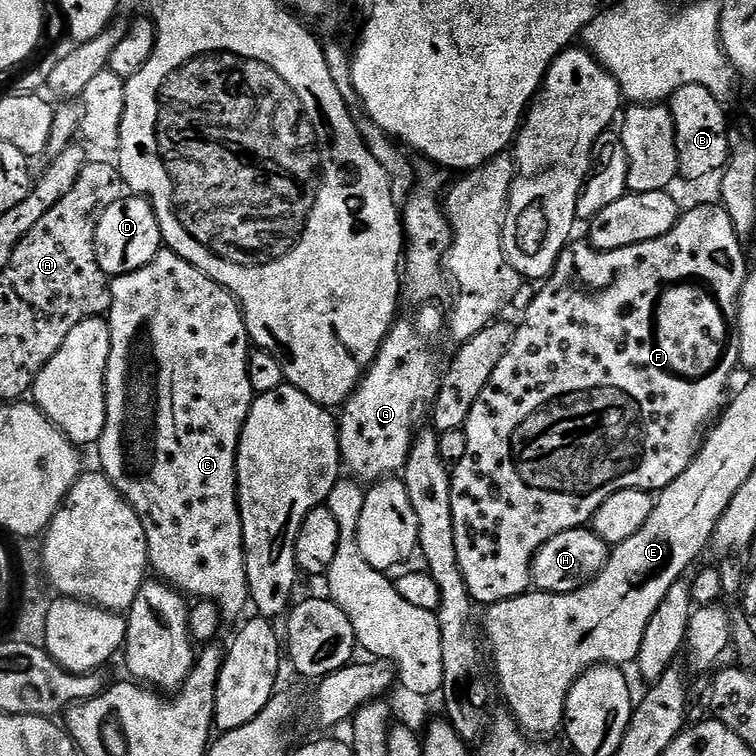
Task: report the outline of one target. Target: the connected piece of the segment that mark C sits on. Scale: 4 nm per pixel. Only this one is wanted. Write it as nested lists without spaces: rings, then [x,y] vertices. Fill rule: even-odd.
[[[162,250],[146,266],[125,276],[115,277],[111,285],[112,307],[106,313],[110,326],[110,358],[104,375],[106,426],[100,435],[98,445],[101,464],[99,467],[112,481],[112,485],[128,499],[130,506],[138,514],[142,522],[142,530],[146,530],[148,562],[151,571],[159,579],[171,584],[177,592],[187,594],[192,598],[213,600],[225,617],[236,616],[244,607],[247,609],[250,604],[244,569],[244,535],[240,517],[240,498],[236,486],[236,455],[240,445],[240,435],[254,399],[252,376],[248,373],[250,341],[244,325],[244,313],[240,311],[236,297],[228,289],[214,282],[206,274],[202,274],[202,270],[190,266],[190,262],[186,262],[171,250]]]

